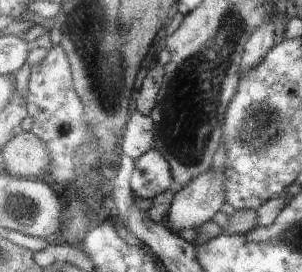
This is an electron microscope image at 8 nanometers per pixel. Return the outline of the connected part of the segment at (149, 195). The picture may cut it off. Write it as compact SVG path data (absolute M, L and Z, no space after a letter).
M156 149L136 160L137 169L132 180L134 195L139 200L154 201L163 193L176 188L171 163Z

